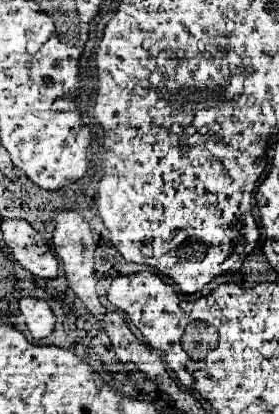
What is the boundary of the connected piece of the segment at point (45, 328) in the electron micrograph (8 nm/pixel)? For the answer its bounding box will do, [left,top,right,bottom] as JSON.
[20,297,56,339]

